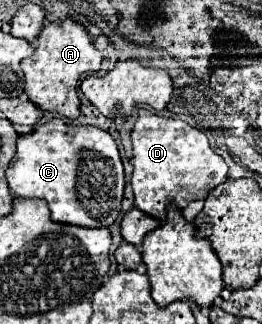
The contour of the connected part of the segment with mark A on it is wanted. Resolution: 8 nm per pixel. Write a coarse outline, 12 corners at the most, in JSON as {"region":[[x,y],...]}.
{"region":[[80,23],[46,25],[22,61],[38,109],[80,115],[82,75],[102,57]]}

